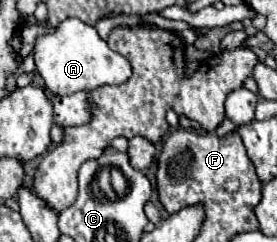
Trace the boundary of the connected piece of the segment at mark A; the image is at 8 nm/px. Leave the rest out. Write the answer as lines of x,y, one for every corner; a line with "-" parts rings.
65,19
53,33
39,35
33,47
37,73
53,95
73,95
77,91
93,91
101,85
119,85
131,77
131,63
113,51
95,31
79,19

